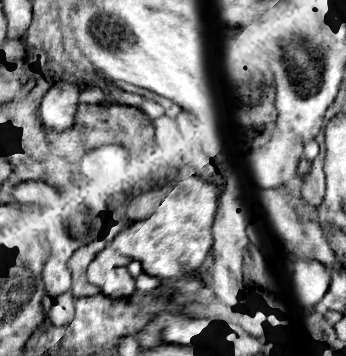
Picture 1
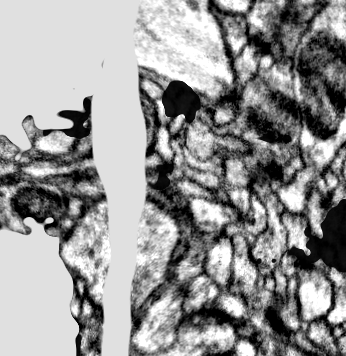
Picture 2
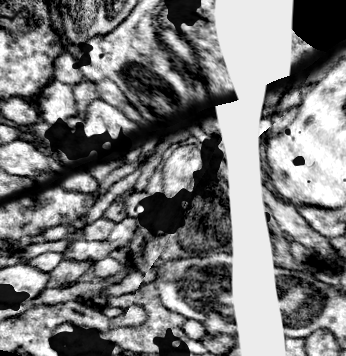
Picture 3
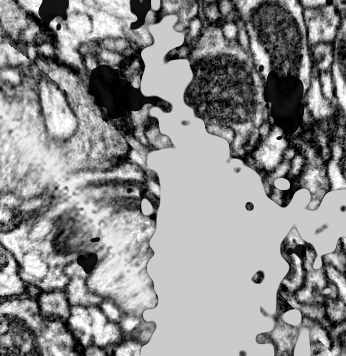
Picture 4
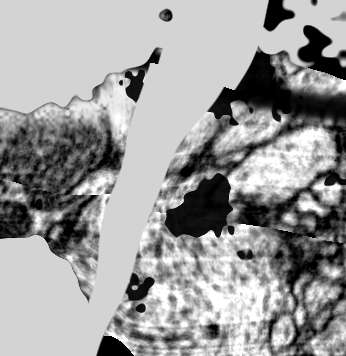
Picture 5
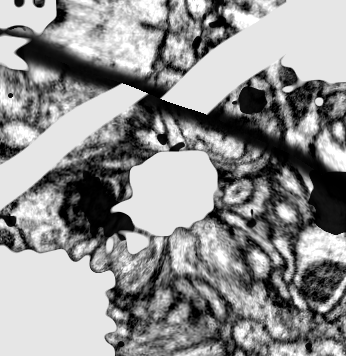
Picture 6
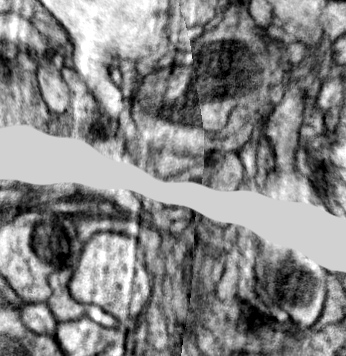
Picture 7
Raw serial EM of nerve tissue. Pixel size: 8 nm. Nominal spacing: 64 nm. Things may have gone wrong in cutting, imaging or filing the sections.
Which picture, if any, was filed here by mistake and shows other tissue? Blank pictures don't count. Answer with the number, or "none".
5

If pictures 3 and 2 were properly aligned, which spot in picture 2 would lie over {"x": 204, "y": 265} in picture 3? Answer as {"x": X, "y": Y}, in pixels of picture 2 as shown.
{"x": 307, "y": 111}

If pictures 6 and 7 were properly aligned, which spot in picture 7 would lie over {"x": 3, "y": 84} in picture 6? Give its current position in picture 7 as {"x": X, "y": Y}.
{"x": 25, "y": 106}

